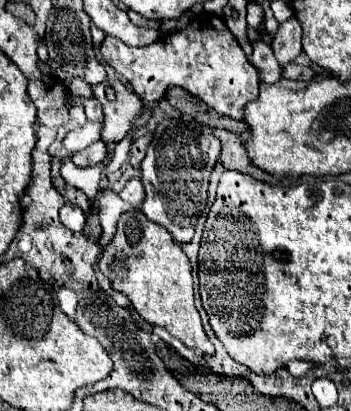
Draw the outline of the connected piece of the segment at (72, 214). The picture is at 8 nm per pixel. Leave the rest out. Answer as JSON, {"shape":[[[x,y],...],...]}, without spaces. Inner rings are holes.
{"shape":[[[69,201],[61,207],[61,215],[59,217],[61,217],[63,225],[67,225],[73,231],[81,231],[83,225],[85,225],[85,213],[83,213],[83,209],[77,207],[75,203],[69,203]]]}

